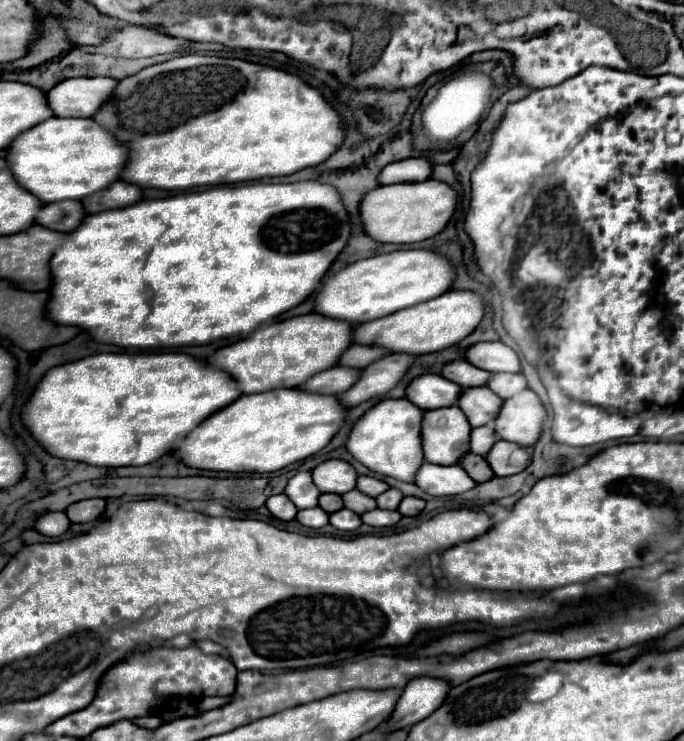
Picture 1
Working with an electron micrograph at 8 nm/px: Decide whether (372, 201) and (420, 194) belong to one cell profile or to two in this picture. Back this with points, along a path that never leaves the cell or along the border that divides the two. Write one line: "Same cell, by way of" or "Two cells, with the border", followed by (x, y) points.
Same cell, by way of (396, 192)

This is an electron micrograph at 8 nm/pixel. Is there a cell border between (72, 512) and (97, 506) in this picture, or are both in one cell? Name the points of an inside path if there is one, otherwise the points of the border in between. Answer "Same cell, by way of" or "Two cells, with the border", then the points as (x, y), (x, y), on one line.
Same cell, by way of (85, 512)

